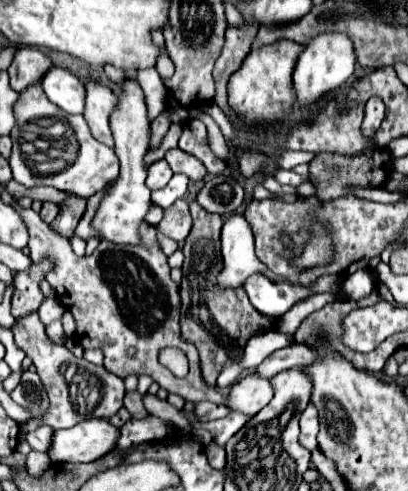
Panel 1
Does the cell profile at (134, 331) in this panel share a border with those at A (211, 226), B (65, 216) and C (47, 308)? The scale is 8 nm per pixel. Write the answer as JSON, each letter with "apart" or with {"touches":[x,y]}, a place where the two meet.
{"A":{"touches":[189,341]},"B":{"touches":[57,233]},"C":{"touches":[61,302]}}

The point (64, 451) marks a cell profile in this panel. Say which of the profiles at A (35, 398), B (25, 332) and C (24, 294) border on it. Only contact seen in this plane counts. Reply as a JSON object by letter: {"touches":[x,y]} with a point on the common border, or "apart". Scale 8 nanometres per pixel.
{"A":"apart","B":{"touches":[69,427]},"C":"apart"}

